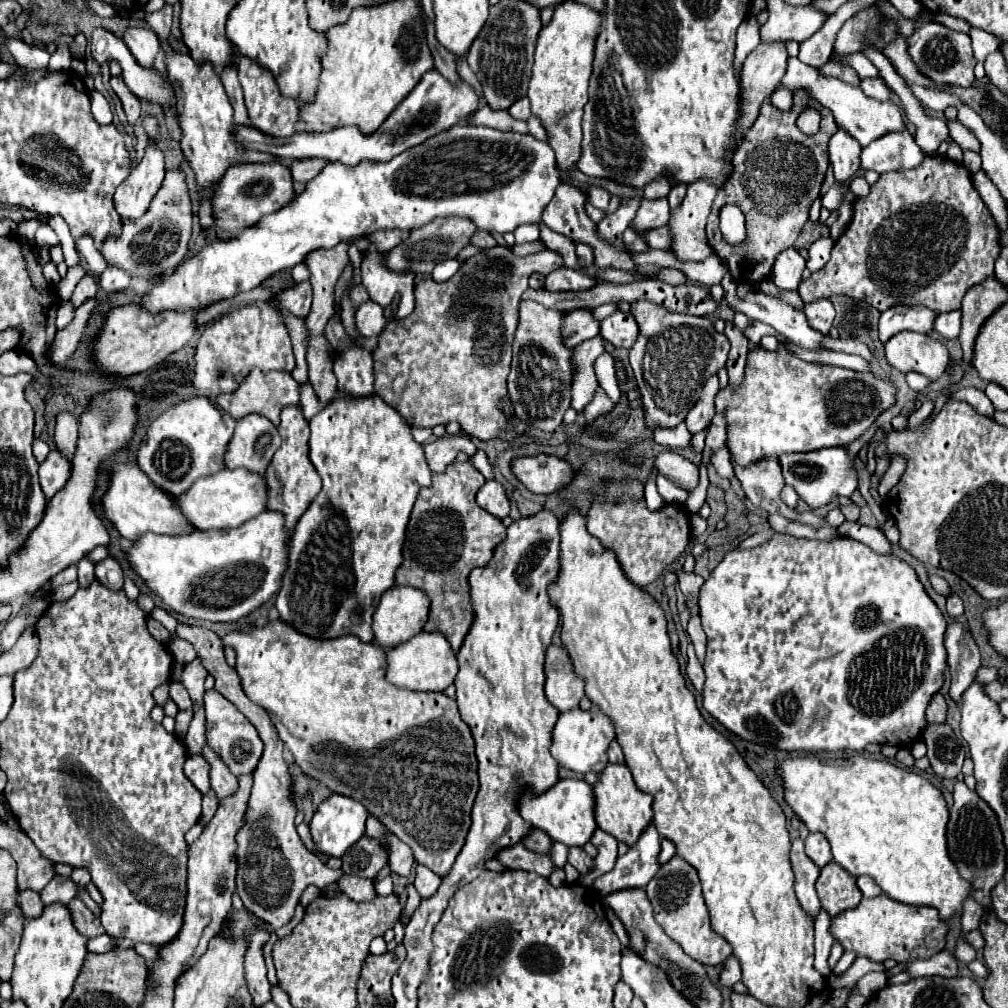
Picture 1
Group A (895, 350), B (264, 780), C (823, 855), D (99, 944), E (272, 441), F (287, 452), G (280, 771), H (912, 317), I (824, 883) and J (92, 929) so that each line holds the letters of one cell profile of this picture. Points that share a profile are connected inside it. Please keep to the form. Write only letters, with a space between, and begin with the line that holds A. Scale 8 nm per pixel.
A
B G
C
D
E
F
H
I
J

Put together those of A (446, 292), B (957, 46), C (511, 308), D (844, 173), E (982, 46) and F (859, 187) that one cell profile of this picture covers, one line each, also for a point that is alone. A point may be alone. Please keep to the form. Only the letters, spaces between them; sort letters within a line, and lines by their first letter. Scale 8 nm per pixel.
A C
B
D
E
F

